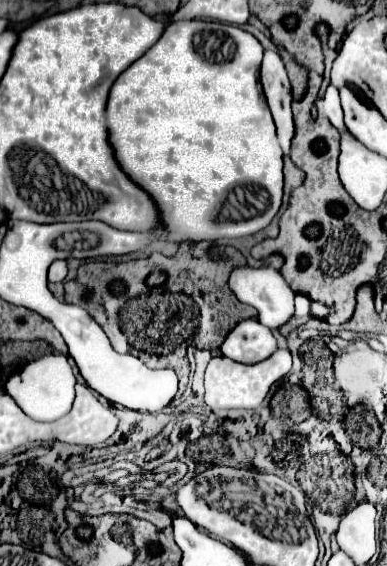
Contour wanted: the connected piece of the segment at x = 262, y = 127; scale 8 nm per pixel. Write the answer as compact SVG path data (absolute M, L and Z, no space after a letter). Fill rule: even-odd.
M179 20L175 24L171 24L163 36L159 38L159 42L155 46L151 46L135 64L131 64L113 84L111 92L109 92L109 102L107 102L107 122L109 122L109 140L111 146L115 148L115 156L121 164L121 168L125 168L125 172L147 192L151 192L151 196L155 196L161 212L163 212L163 222L165 228L171 236L171 240L221 240L221 238L241 238L241 236L251 236L261 232L263 228L267 228L273 218L277 216L279 208L281 208L281 200L283 200L283 150L277 142L277 132L275 132L275 122L273 116L269 112L267 100L261 92L259 86L259 68L261 68L261 58L263 58L263 46L261 42L237 28L237 26L229 26L229 24L221 24L221 22L205 22L205 20ZM243 184L259 184L263 186L269 194L271 194L271 208L251 220L245 222L219 222L219 212L229 196L229 192L235 186L243 186Z

